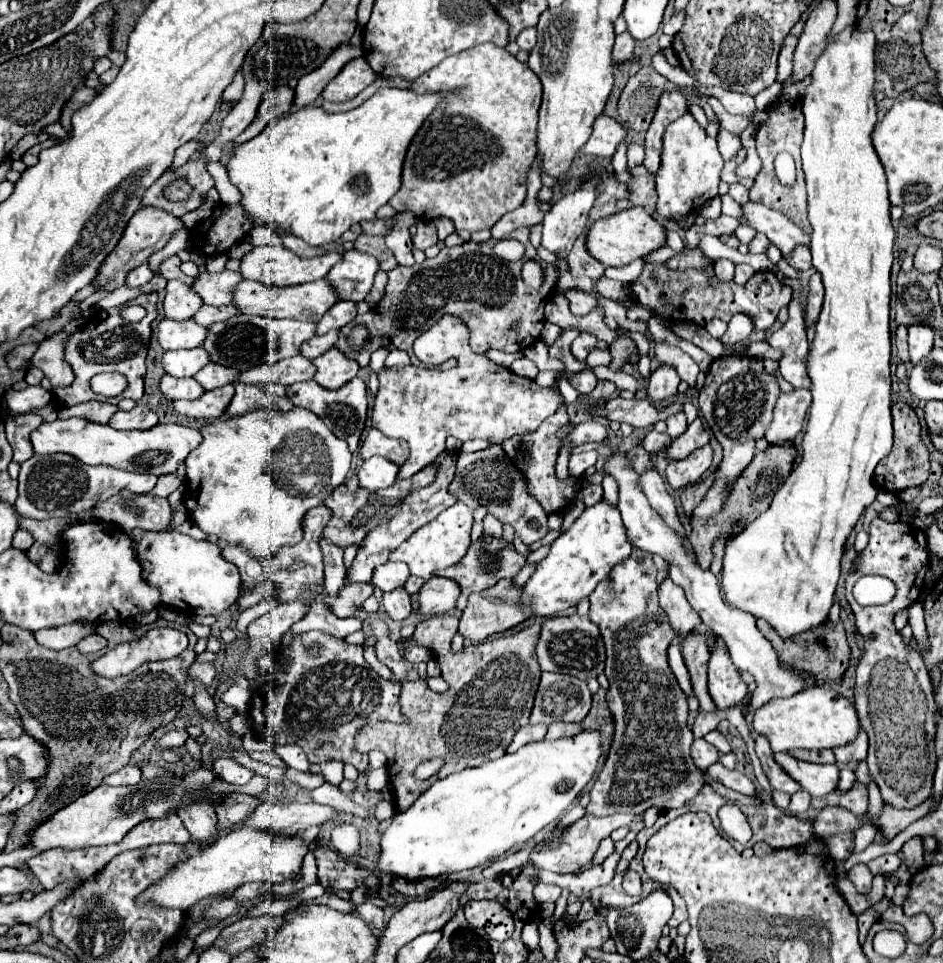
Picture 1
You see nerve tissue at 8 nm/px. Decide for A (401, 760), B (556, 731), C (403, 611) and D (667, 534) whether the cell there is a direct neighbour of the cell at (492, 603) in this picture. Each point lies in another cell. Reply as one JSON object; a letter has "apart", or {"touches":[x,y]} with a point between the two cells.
{"A":{"touches":[458,622]},"B":"apart","C":"apart","D":"apart"}

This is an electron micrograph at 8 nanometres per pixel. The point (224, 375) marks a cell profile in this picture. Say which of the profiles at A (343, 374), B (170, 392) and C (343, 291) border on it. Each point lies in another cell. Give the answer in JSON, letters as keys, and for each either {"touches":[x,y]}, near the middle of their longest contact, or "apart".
{"A":"apart","B":{"touches":[199,384]},"C":"apart"}

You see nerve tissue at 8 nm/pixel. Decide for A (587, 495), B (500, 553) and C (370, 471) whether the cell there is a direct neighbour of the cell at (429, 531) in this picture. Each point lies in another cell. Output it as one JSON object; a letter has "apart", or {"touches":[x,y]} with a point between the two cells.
{"A":"apart","B":{"touches":[456,562]},"C":"apart"}

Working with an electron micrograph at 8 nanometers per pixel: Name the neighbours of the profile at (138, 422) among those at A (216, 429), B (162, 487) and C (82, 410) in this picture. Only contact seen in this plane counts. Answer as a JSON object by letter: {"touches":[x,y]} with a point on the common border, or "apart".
{"A":"apart","B":"apart","C":{"touches":[111,416]}}

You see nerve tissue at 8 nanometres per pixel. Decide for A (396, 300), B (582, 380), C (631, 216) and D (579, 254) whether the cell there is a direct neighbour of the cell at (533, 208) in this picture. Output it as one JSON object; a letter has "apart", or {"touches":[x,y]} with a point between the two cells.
{"A":{"touches":[517,229]},"B":"apart","C":"apart","D":"apart"}

